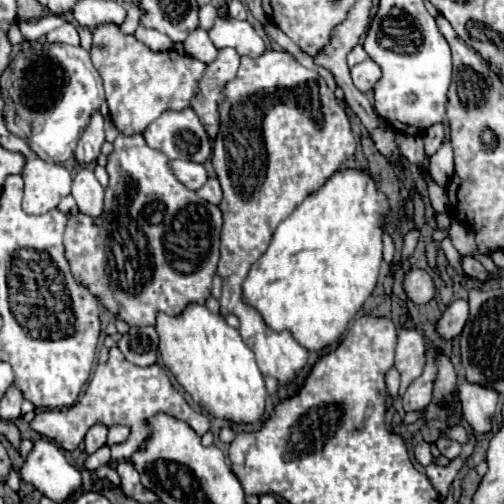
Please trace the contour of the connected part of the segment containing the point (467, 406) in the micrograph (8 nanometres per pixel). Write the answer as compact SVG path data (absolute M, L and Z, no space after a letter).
M462 382L458 388L458 398L460 398L464 420L472 426L474 432L486 434L492 426L492 418L494 418L496 404L498 404L498 394L484 386Z

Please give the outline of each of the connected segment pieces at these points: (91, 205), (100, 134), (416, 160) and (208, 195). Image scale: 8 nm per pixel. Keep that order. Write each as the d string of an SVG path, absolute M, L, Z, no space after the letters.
M84 166L80 172L74 176L72 182L72 198L78 204L78 210L90 216L100 216L102 206L104 206L104 188L94 176L94 170Z
M94 112L90 118L88 128L84 130L82 138L78 140L78 148L74 152L76 160L80 164L90 164L98 158L100 148L104 144L104 116L100 112Z
M396 134L396 144L400 148L400 152L416 166L422 164L424 160L424 142L420 136L404 136L404 134Z
M210 178L198 192L196 192L200 198L208 200L210 204L220 204L222 200L222 190L220 190L220 182L216 178Z

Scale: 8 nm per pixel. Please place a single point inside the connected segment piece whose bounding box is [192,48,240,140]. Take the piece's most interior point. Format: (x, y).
(206, 103)

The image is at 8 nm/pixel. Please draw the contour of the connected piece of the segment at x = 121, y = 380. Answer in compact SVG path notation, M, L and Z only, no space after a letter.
M112 348L108 362L96 366L96 372L90 380L84 396L74 406L70 406L66 410L38 412L36 418L32 420L32 428L36 432L40 432L42 436L58 442L64 450L74 450L74 448L78 448L78 444L86 436L88 428L92 428L94 424L104 424L106 428L116 426L116 424L128 426L130 438L124 444L112 446L110 461L94 472L94 478L97 481L109 481L113 486L118 487L120 477L111 467L112 462L128 459L136 450L140 450L140 444L152 434L152 430L148 428L148 420L156 414L168 414L176 420L184 420L198 436L206 434L210 428L208 418L188 406L184 396L172 388L166 372L158 364L136 366L136 364L128 362L118 348Z

